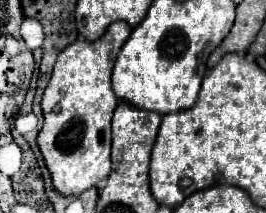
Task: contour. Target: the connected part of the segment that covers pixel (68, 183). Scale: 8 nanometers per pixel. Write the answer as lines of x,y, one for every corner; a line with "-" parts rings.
118,20
118,22
112,22
98,40
90,42
90,40
78,38
76,42
72,42
68,48
64,48
58,54
52,78
44,90
44,96
42,96
44,126
38,134
38,146
40,146
40,152
44,156
48,170
52,174
54,188
64,196
78,196
86,188
98,186
98,182
110,174
110,142
112,142
110,120
112,120
112,114
118,106
118,98
114,96
110,76
112,76
116,54
120,52
120,48
128,40
130,32
132,32
130,24

